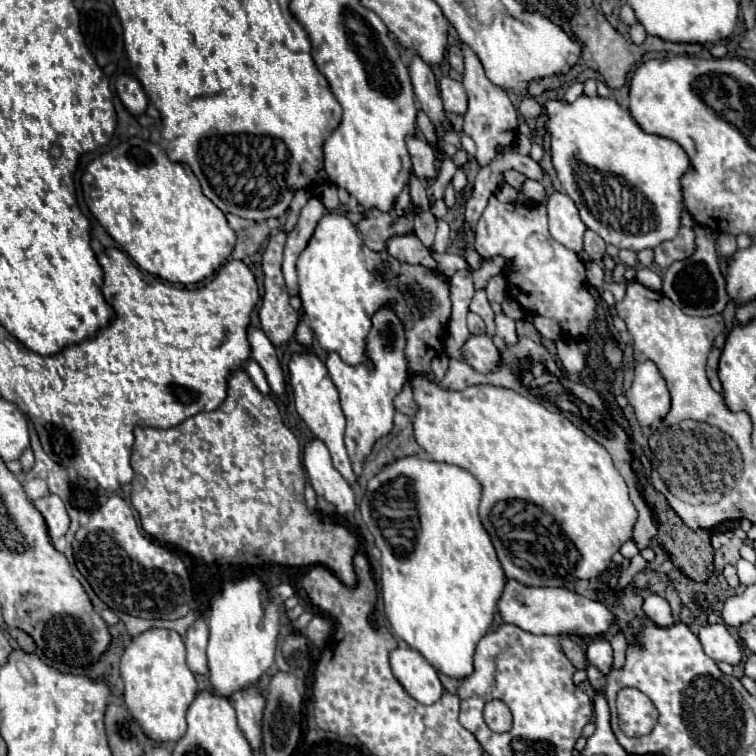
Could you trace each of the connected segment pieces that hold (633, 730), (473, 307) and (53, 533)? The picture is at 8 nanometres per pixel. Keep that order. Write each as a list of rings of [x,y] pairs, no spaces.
[[[636,688],[620,690],[616,706],[620,730],[630,738],[640,738],[648,734],[658,720],[658,710],[654,702]]]
[[[476,290],[472,302],[470,302],[470,312],[476,312],[488,326],[488,336],[494,336],[494,330],[492,330],[492,308],[488,304],[488,298],[486,298],[486,290]]]
[[[48,494],[40,500],[36,500],[34,506],[36,506],[38,512],[42,512],[42,516],[46,520],[46,526],[48,526],[48,536],[52,540],[58,540],[68,532],[70,518],[68,518],[68,512],[64,508],[64,502],[58,496]]]

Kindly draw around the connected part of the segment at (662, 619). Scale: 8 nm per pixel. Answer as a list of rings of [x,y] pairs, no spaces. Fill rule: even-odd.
[[[650,594],[646,600],[644,600],[644,614],[658,626],[670,626],[674,622],[672,618],[672,610],[670,610],[670,604],[666,602],[666,598],[658,596],[658,594]]]

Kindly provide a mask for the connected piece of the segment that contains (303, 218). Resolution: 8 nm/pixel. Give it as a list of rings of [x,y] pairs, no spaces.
[[[310,198],[306,202],[306,206],[300,210],[300,216],[298,216],[298,222],[296,222],[294,230],[288,234],[288,240],[286,240],[286,246],[284,246],[282,272],[284,272],[284,280],[286,280],[286,286],[288,286],[290,294],[298,294],[296,260],[298,260],[298,254],[308,244],[320,216],[324,216],[324,204],[320,202],[320,198]]]

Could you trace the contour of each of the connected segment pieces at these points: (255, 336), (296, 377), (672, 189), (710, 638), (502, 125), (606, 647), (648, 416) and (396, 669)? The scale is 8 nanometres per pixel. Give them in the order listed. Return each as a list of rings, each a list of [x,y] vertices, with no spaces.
[[[248,326],[248,342],[250,342],[250,348],[252,348],[252,358],[266,372],[266,378],[268,378],[272,392],[278,394],[284,400],[284,374],[282,374],[282,368],[276,360],[276,352],[274,352],[272,342],[256,326]]]
[[[302,350],[292,354],[290,362],[288,362],[288,374],[290,374],[290,386],[294,392],[294,406],[300,414],[300,418],[308,424],[308,428],[314,432],[316,438],[320,438],[330,454],[332,454],[332,462],[334,468],[348,480],[348,482],[356,482],[356,476],[352,472],[346,448],[344,448],[344,412],[338,400],[338,390],[324,366],[324,362],[320,360],[318,354],[310,352],[310,350]]]
[[[578,96],[574,102],[548,100],[544,104],[546,132],[550,134],[552,164],[566,194],[574,200],[582,222],[600,234],[604,242],[618,248],[640,252],[654,248],[660,242],[672,240],[680,228],[680,210],[684,208],[680,178],[690,168],[686,152],[670,138],[644,132],[628,110],[616,104],[612,98],[602,96]]]
[[[704,624],[704,626],[700,626],[698,638],[700,638],[704,652],[712,660],[716,660],[716,662],[722,660],[722,662],[728,662],[732,666],[742,660],[738,640],[728,632],[728,628],[724,624]]]
[[[460,42],[460,50],[462,50],[462,56],[464,56],[464,78],[462,78],[462,84],[464,84],[464,90],[468,94],[468,112],[464,114],[462,132],[476,142],[476,148],[478,148],[476,150],[476,160],[478,160],[480,166],[484,166],[484,164],[488,164],[494,158],[498,144],[502,144],[502,146],[514,144],[516,126],[518,126],[518,114],[516,114],[516,108],[510,102],[506,90],[496,86],[496,84],[492,84],[486,78],[484,68],[482,68],[480,60],[476,58],[476,54],[464,42]]]
[[[598,636],[594,638],[590,644],[588,644],[588,650],[586,650],[586,656],[588,656],[588,662],[594,664],[598,670],[608,670],[612,666],[612,646],[606,638]]]
[[[654,362],[636,364],[634,382],[626,396],[640,426],[656,426],[670,410],[670,394]]]
[[[400,646],[390,652],[390,664],[398,682],[420,704],[434,704],[440,700],[444,686],[438,678],[438,672],[420,652]]]

